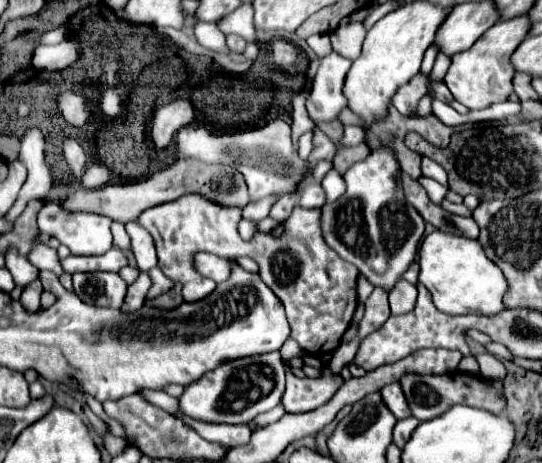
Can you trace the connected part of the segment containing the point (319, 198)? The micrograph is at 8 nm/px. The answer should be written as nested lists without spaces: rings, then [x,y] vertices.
[[[321,184],[308,185],[300,198],[300,206],[307,209],[321,208],[326,202],[325,193]]]

